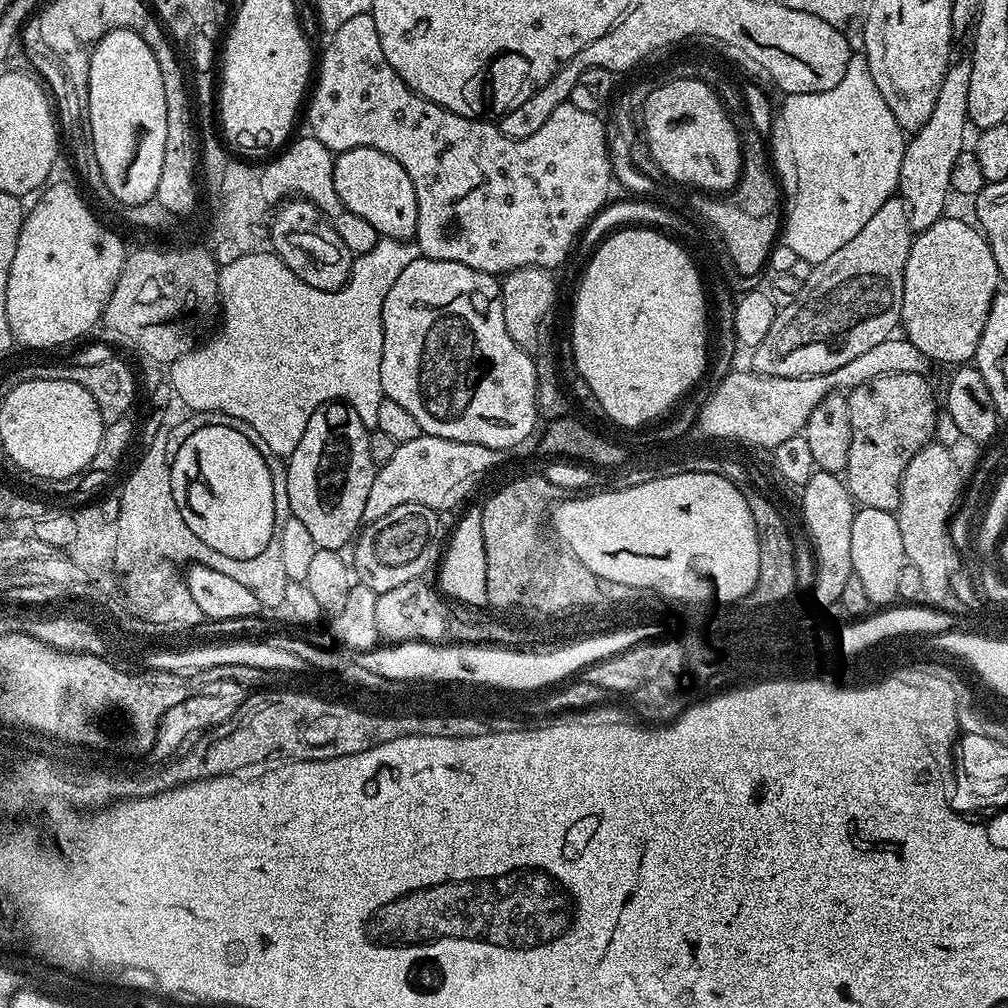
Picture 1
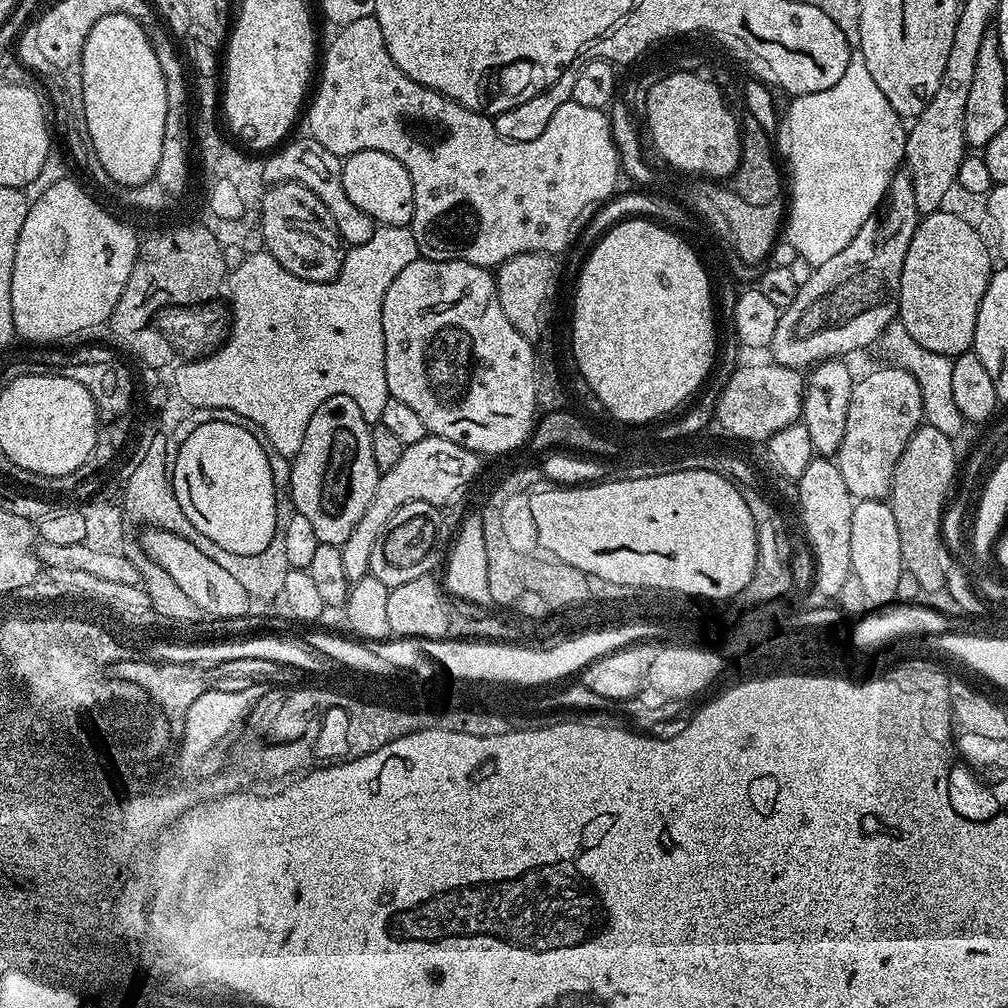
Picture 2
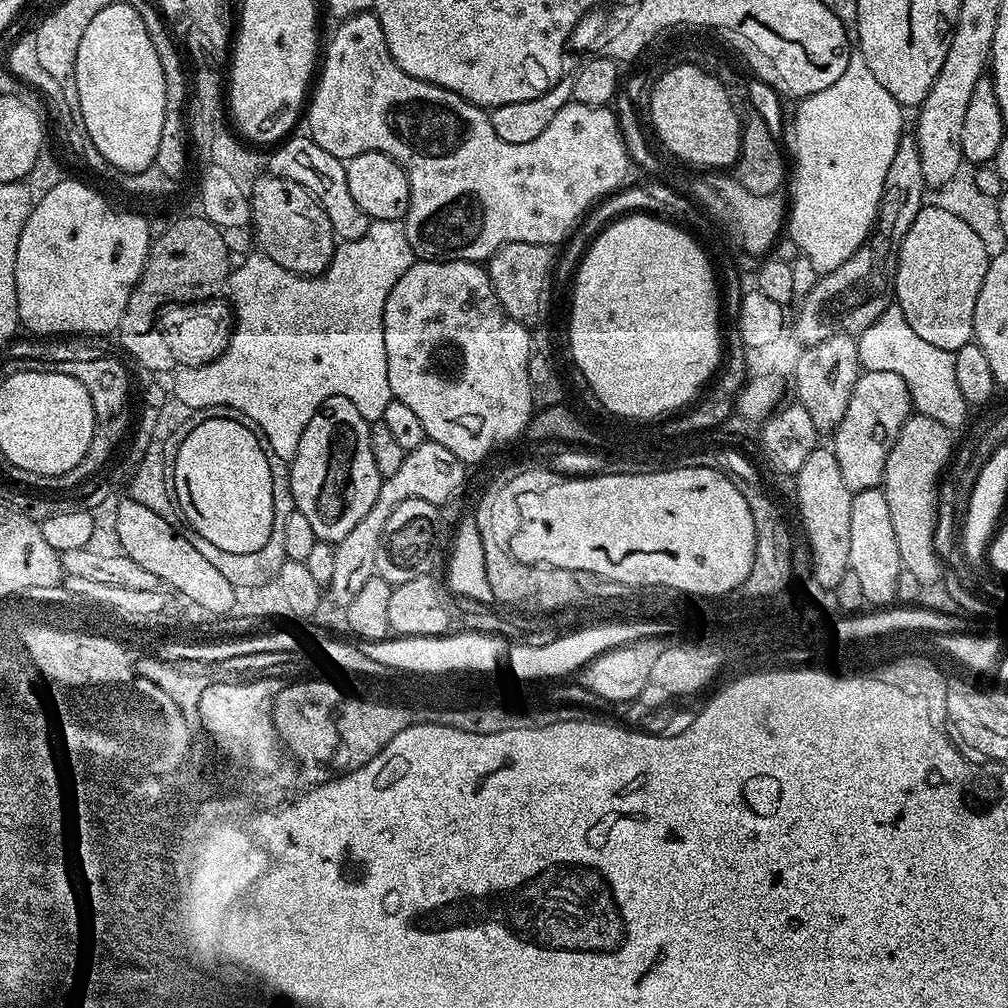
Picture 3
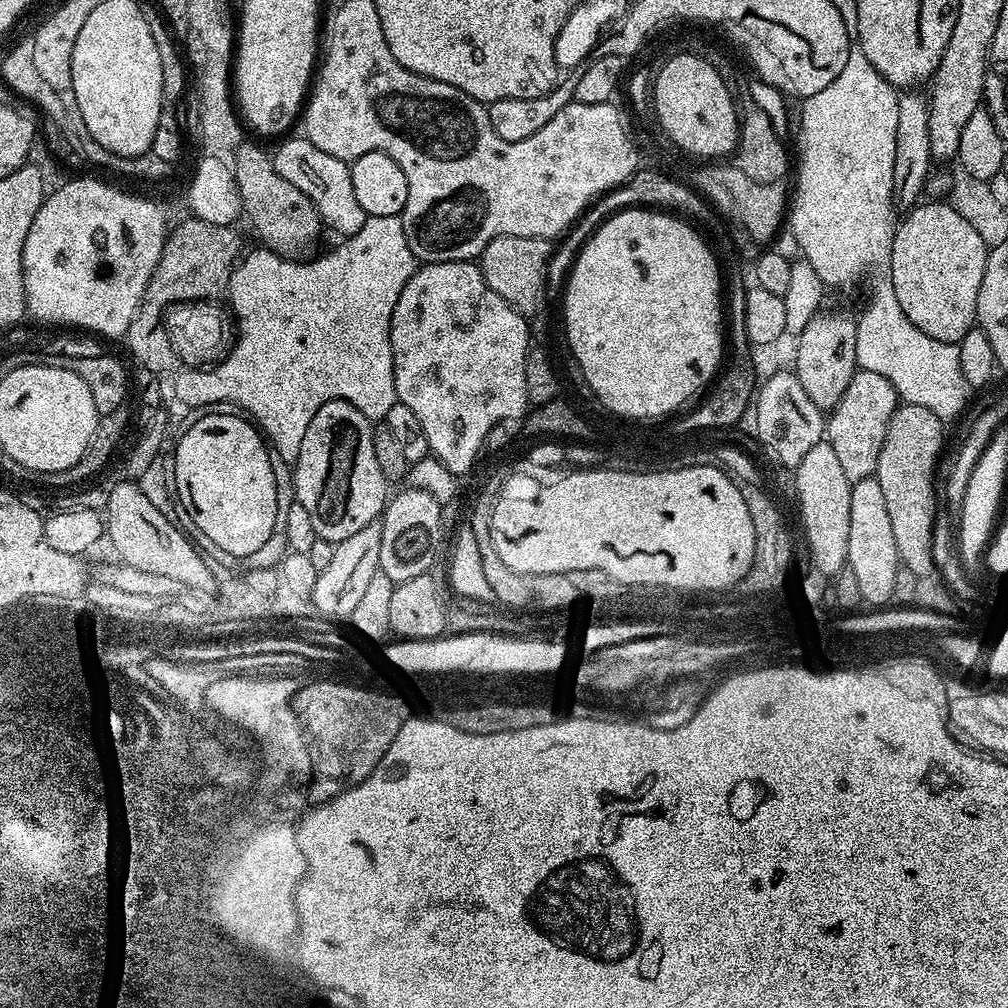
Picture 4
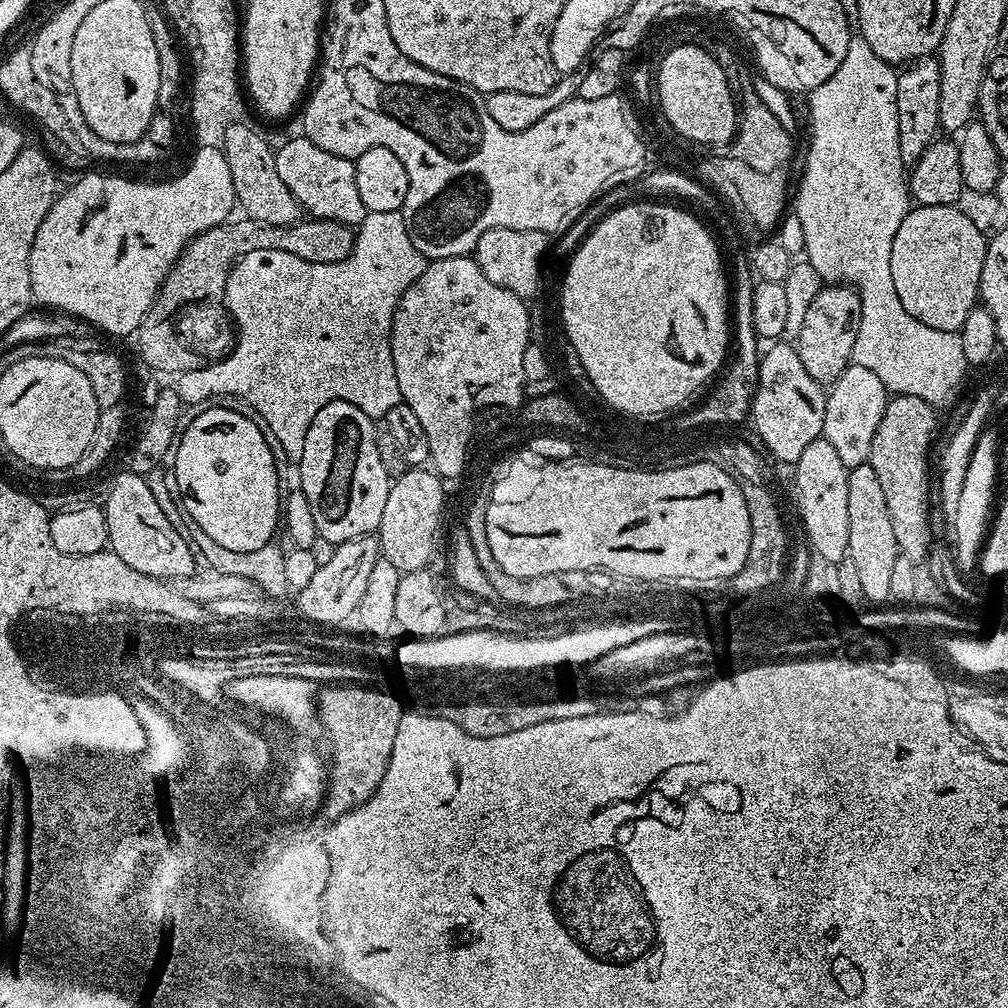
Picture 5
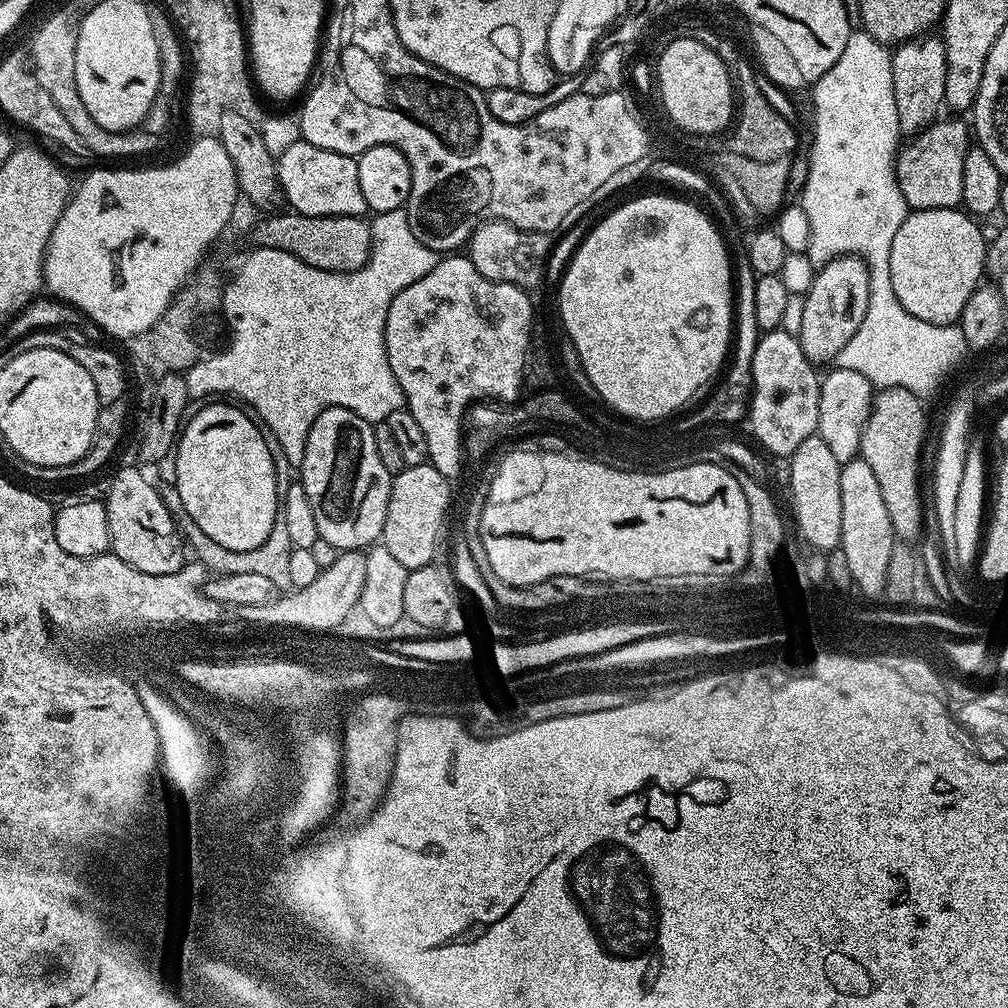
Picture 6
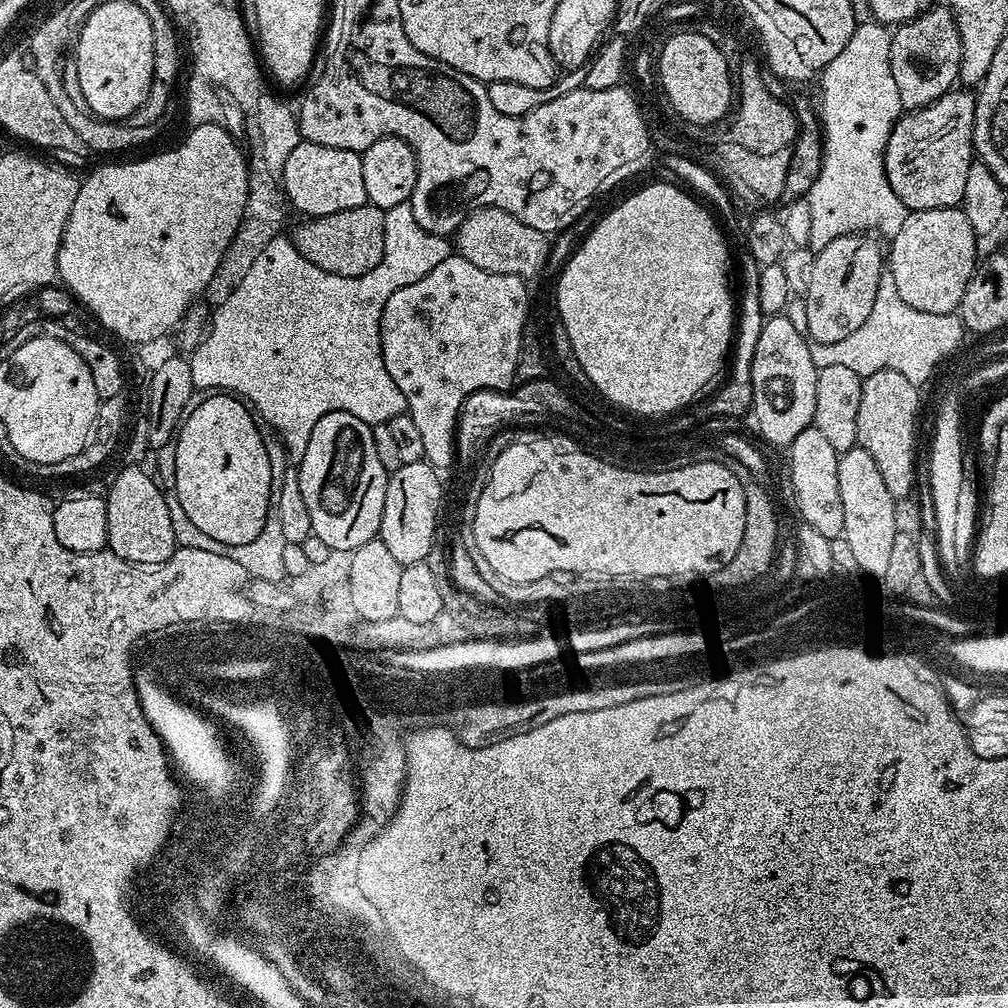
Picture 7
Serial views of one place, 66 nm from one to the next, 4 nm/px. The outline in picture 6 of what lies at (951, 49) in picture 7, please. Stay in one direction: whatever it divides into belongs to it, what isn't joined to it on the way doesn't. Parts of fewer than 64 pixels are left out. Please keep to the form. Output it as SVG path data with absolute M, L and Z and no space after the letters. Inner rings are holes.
M925 34L915 40L905 40L892 52L892 73L900 130L905 137L911 138L930 127L941 115L940 108L945 107L946 50L943 39L936 34Z

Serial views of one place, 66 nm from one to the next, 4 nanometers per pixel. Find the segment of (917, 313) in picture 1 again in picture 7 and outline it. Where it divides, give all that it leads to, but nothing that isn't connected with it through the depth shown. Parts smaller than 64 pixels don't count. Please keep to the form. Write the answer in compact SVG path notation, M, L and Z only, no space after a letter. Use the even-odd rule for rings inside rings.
M963 207L909 212L902 230L891 237L893 248L886 252L886 264L902 302L926 314L955 313L978 263L976 243L978 237Z

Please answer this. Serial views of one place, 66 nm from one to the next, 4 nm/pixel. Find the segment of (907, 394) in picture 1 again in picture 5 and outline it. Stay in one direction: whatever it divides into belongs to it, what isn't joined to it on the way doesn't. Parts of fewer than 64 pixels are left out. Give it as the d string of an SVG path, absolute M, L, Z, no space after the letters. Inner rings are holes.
M851 363L827 389L824 397L824 435L823 439L834 446L842 466L854 469L860 464L867 464L870 446L874 442L874 434L878 430L878 422L882 422L882 414L886 410L890 393L878 374L866 370L866 366Z

